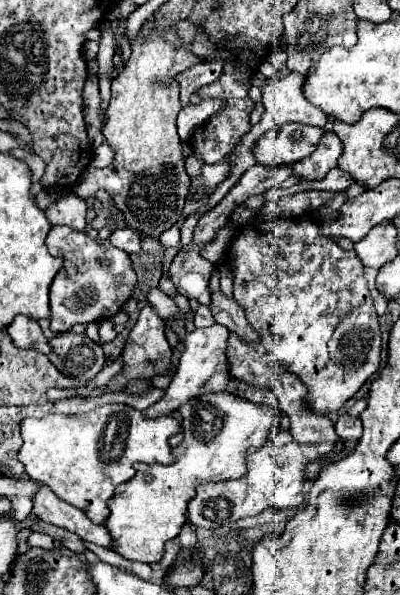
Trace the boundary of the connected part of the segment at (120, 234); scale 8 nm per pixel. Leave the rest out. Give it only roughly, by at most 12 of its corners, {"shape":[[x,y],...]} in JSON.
{"shape":[[118,227],[108,241],[118,249],[140,249],[140,235]]}

